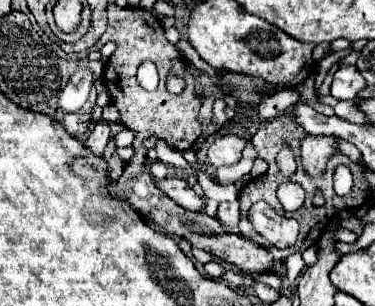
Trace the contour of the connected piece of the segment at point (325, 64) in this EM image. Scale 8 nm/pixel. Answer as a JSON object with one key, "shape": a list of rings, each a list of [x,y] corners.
{"shape":[[[346,49],[340,52],[333,52],[329,56],[325,57],[319,62],[318,75],[314,80],[314,88],[317,91],[320,85],[323,83],[330,68],[337,63],[340,59],[346,57],[352,52],[352,49]]]}

